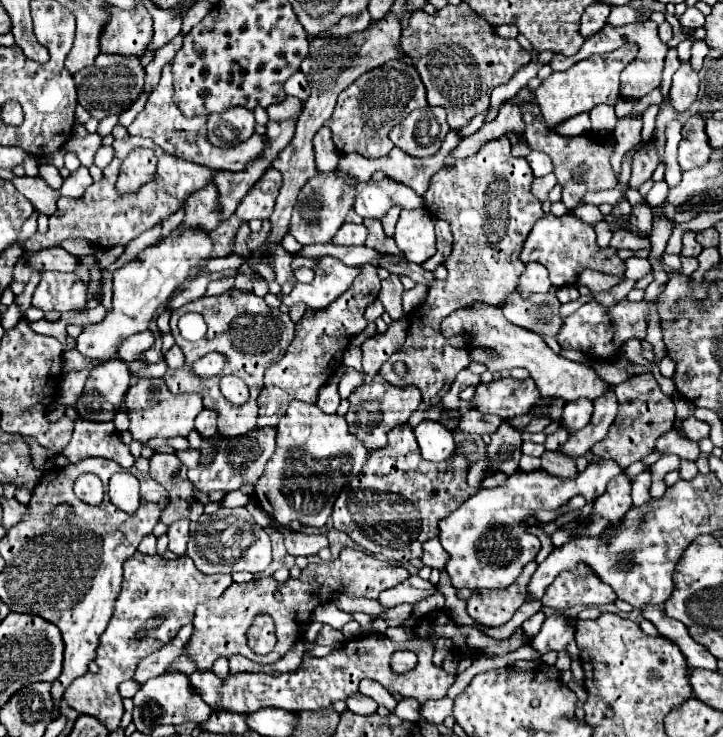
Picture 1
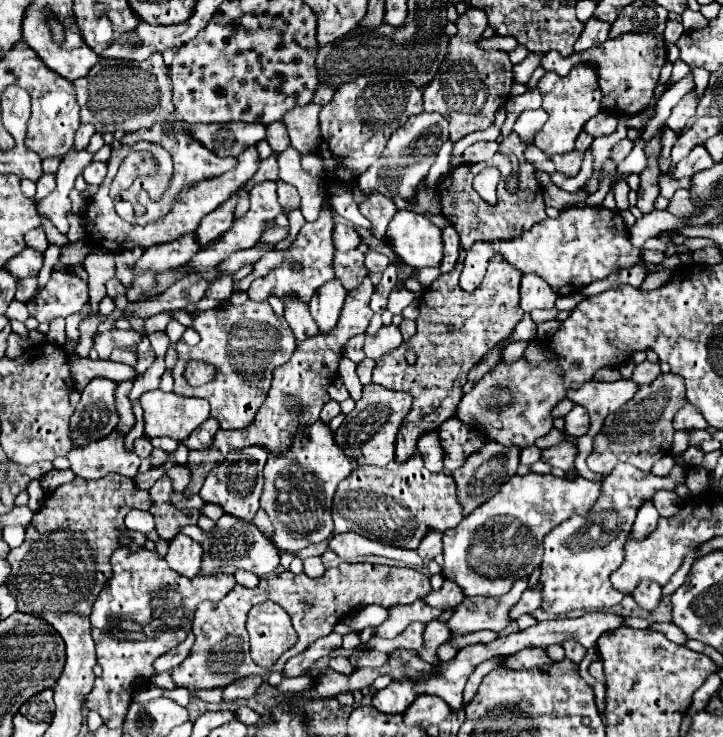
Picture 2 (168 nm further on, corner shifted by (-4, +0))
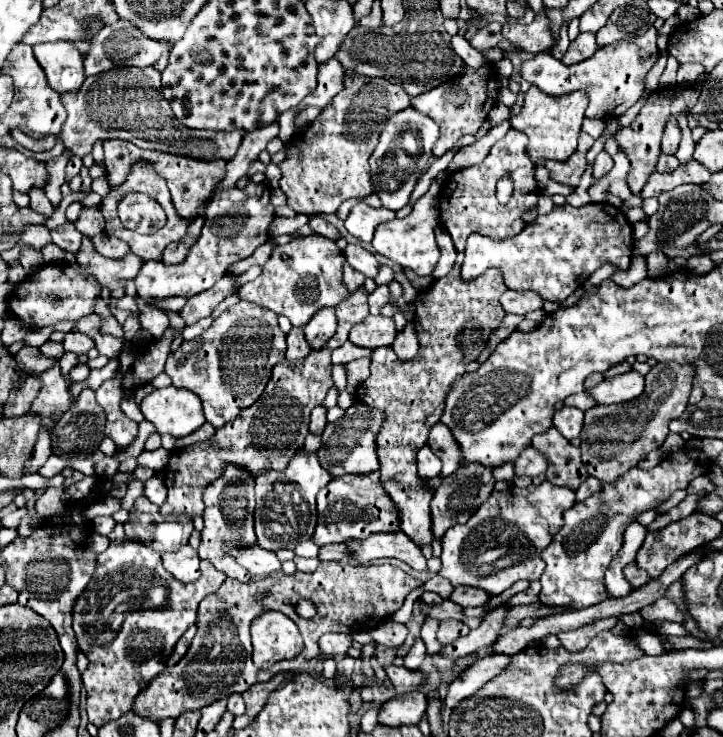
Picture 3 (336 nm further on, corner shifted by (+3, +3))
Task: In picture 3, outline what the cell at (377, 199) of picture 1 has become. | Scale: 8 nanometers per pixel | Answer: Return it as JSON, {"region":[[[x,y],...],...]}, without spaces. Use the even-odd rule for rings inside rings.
{"region":[[[359,202],[351,208],[351,214],[345,220],[345,228],[361,242],[371,242],[375,228],[381,222],[387,222],[393,218],[395,218],[395,212],[389,208],[371,208],[365,202]]]}

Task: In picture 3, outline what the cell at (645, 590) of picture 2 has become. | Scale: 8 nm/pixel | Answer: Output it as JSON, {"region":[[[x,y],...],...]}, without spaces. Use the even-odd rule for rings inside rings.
{"region":[[[629,564],[623,572],[625,572],[625,578],[629,580],[629,584],[631,584],[633,588],[639,588],[639,586],[643,586],[643,584],[647,584],[647,582],[651,580],[649,574],[645,574],[645,570],[637,568],[635,564]]]}

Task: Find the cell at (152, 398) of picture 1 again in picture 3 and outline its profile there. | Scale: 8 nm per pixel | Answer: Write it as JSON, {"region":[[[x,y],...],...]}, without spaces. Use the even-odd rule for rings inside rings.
{"region":[[[175,386],[153,390],[141,402],[141,412],[145,420],[153,422],[159,434],[187,436],[205,424],[201,400],[189,390],[179,390]]]}

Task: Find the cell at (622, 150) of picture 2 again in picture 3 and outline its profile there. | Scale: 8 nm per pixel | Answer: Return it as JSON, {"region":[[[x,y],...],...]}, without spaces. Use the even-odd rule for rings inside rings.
{"region":[[[601,150],[597,154],[597,160],[595,160],[595,166],[593,166],[593,178],[601,178],[605,176],[609,170],[613,168],[613,158],[607,150]]]}

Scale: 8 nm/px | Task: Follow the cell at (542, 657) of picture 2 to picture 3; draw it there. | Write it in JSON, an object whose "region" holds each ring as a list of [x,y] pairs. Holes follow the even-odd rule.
{"region":[[[487,654],[479,658],[473,666],[469,666],[465,672],[461,672],[447,690],[445,706],[455,708],[461,700],[473,696],[485,682],[489,682],[493,676],[497,676],[507,664],[511,662],[509,654]]]}

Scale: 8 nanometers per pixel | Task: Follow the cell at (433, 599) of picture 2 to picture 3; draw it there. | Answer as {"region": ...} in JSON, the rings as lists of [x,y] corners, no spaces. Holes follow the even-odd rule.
{"region":[[[457,586],[453,588],[453,594],[449,596],[451,602],[467,608],[467,606],[483,606],[489,600],[489,594],[485,594],[483,590],[477,588],[469,588],[469,586]]]}

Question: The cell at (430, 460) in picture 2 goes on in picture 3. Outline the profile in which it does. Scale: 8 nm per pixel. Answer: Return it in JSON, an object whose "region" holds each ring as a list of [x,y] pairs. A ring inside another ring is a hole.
{"region":[[[421,446],[417,452],[417,468],[421,478],[435,478],[441,472],[441,460],[429,450],[429,446]]]}

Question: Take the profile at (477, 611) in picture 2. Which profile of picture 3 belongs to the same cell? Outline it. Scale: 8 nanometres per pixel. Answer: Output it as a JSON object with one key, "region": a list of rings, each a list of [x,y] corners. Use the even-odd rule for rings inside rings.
{"region":[[[441,620],[439,622],[439,632],[437,632],[437,640],[445,646],[445,644],[451,644],[451,640],[459,638],[459,636],[465,636],[469,632],[469,628],[459,622],[459,620]]]}

